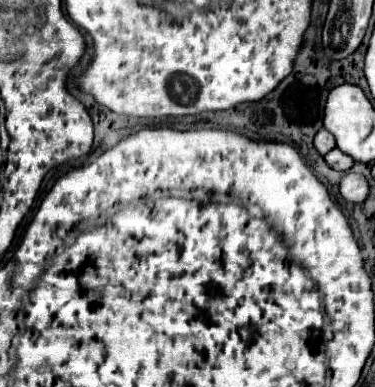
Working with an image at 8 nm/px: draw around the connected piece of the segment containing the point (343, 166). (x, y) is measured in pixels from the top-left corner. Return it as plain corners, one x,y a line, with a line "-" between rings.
339,149
329,151
329,153
325,155
325,161
327,161
327,165
329,165
329,167
333,167
335,171
341,171
341,173
349,171
349,169
353,167
353,163
355,163
349,155
345,155
345,153
343,153
343,151
339,151

